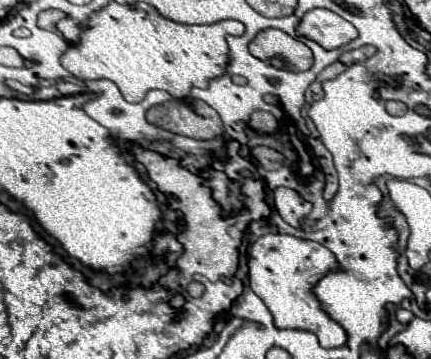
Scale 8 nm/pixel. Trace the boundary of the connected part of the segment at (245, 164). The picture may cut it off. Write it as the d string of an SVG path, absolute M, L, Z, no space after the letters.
M230 141L226 149L228 149L228 163L214 161L214 169L218 169L218 171L224 171L224 173L226 173L230 179L236 179L236 175L238 175L242 169L256 171L256 167L254 167L250 161L246 161L246 159L242 159L242 157L238 155L238 149L240 149L238 141Z

